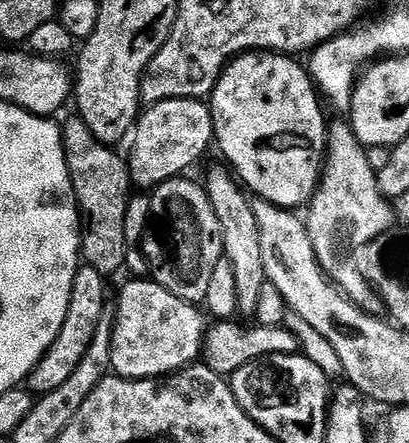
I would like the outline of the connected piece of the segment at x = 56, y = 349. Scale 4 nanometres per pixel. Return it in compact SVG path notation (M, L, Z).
M86 266L80 267L79 273L73 278L73 294L69 298L69 314L65 318L65 326L61 326L61 334L57 334L51 349L39 359L39 365L25 381L26 387L32 393L42 394L57 390L57 386L61 386L61 382L65 382L65 378L69 378L69 374L77 370L81 358L85 358L85 350L89 350L93 334L103 317L103 310L109 304L107 284L103 278L103 272Z

